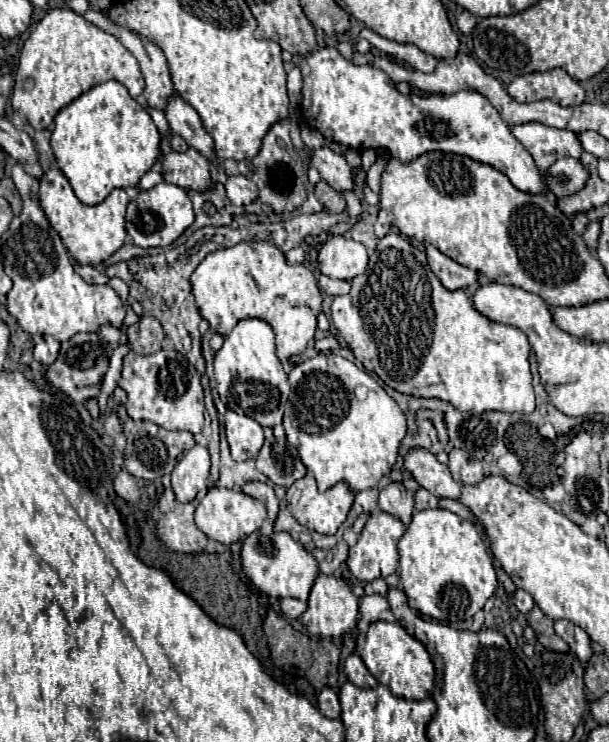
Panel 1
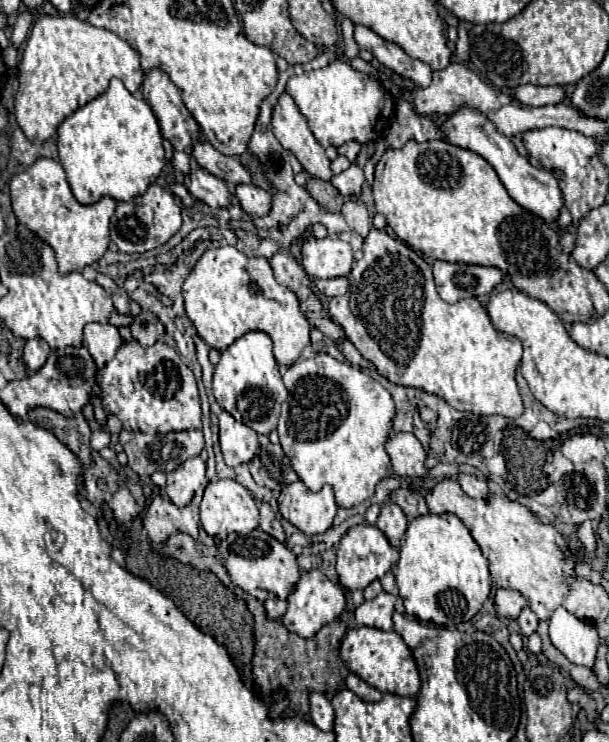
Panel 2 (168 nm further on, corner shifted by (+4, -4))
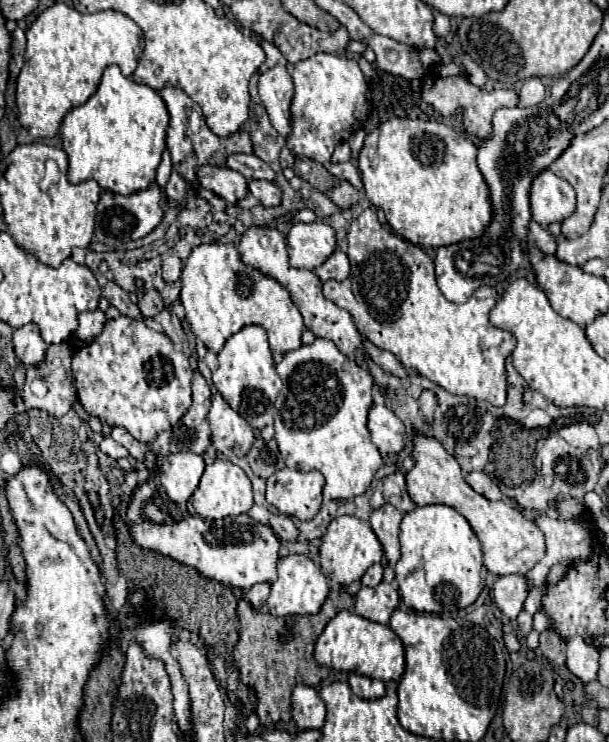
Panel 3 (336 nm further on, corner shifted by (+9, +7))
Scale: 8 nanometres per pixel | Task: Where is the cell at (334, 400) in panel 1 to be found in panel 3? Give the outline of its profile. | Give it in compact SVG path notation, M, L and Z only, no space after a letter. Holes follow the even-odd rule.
M315 338L313 344L303 344L301 348L287 352L277 364L277 374L283 380L283 388L275 402L275 408L279 410L275 422L275 440L279 444L285 466L303 472L319 470L325 476L323 494L333 500L347 500L363 494L369 488L375 472L383 464L381 454L371 442L367 428L367 414L373 406L371 392L375 386L371 372L339 352L339 348L331 340Z

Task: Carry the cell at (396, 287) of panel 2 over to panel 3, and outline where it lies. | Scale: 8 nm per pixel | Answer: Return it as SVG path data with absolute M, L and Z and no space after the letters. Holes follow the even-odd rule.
M373 206L363 210L361 216L351 222L347 238L351 274L343 282L327 280L323 284L325 298L335 302L339 308L345 308L353 316L357 330L377 348L391 352L405 368L429 378L455 396L469 396L475 400L491 402L493 406L503 406L507 402L505 358L515 348L515 336L489 324L489 312L497 302L495 290L491 286L481 286L463 304L445 300L437 288L437 282L433 280L433 260L419 246L381 226Z

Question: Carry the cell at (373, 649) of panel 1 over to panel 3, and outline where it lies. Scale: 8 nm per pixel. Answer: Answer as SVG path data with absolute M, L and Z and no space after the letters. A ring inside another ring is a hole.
M347 610L339 612L323 630L315 646L315 660L321 666L357 672L367 678L377 678L383 682L399 682L405 672L405 650L401 638L383 624L365 620L363 616L351 614Z

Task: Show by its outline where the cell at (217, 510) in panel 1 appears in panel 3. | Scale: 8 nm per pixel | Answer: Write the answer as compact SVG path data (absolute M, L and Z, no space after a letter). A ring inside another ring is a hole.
M215 460L211 466L205 468L197 490L193 492L193 508L203 520L219 520L227 516L239 516L249 512L253 506L253 492L251 482L245 472L229 460Z

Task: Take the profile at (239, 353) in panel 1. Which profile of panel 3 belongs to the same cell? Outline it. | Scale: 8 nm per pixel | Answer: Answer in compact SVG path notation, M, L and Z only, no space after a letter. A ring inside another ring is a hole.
M245 326L235 332L217 354L219 366L213 372L213 384L227 404L239 412L253 428L265 428L273 424L273 404L283 386L279 374L275 372L273 354L267 342L267 332L261 326Z

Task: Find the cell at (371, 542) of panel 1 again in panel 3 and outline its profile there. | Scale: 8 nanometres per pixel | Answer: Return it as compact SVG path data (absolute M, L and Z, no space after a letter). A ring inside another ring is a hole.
M339 516L329 524L321 544L321 568L331 580L337 580L341 586L349 586L359 580L369 566L381 562L381 558L383 546L367 522L355 516Z

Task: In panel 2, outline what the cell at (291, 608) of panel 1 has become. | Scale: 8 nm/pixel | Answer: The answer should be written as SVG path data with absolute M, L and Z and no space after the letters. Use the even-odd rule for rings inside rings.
M268 599L268 601L264 601L264 609L266 609L268 619L280 619L286 613L286 607L288 607L288 603L280 601L280 599Z

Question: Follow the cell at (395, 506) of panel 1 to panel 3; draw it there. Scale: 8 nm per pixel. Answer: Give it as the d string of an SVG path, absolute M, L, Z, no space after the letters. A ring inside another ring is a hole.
M383 504L381 508L373 510L369 524L373 532L377 534L379 542L383 544L385 558L389 560L391 566L399 560L399 522L401 522L401 512L393 508L391 504Z

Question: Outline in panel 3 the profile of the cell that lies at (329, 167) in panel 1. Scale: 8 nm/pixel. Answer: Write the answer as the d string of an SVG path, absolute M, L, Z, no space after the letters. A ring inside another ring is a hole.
M283 64L267 70L259 78L259 98L269 114L273 128L281 136L289 136L293 132L291 126L291 102L293 102L293 82Z

